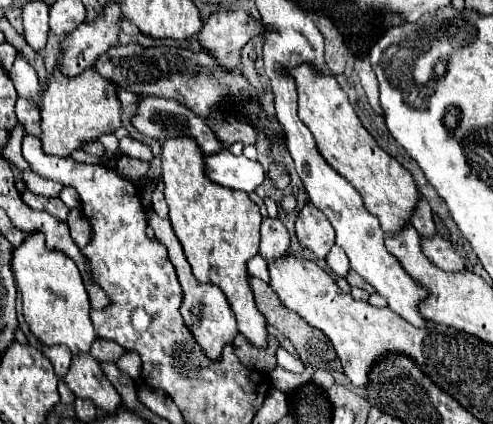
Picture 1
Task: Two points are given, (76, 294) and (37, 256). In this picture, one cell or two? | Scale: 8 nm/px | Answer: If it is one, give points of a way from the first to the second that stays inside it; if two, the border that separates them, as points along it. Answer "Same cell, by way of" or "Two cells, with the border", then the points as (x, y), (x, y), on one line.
Same cell, by way of (55, 270)

